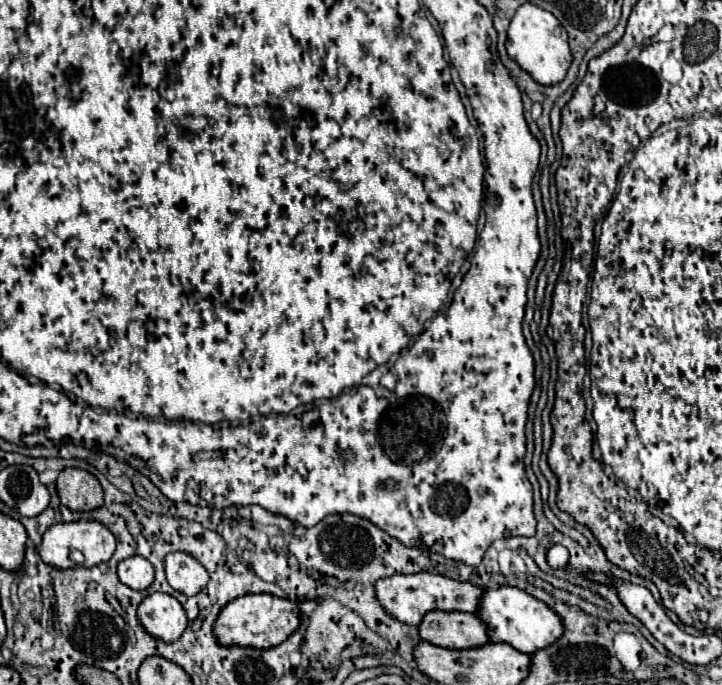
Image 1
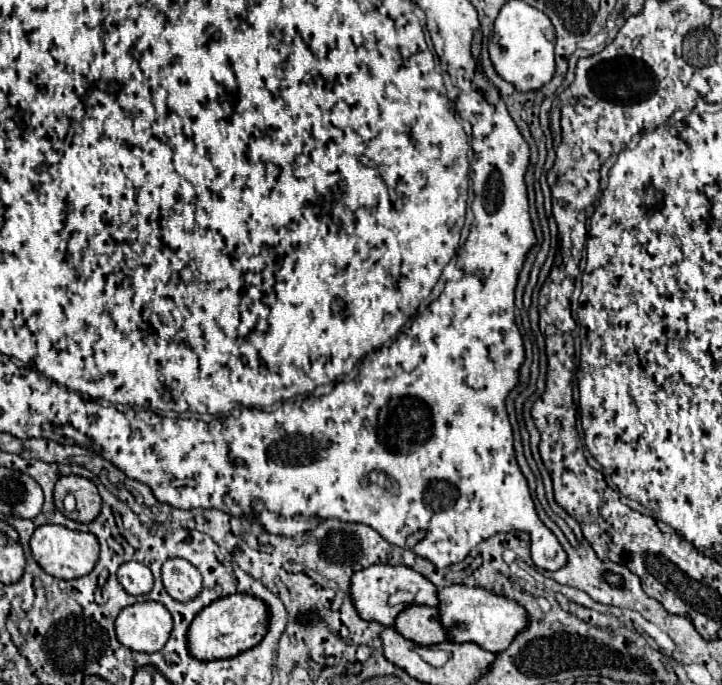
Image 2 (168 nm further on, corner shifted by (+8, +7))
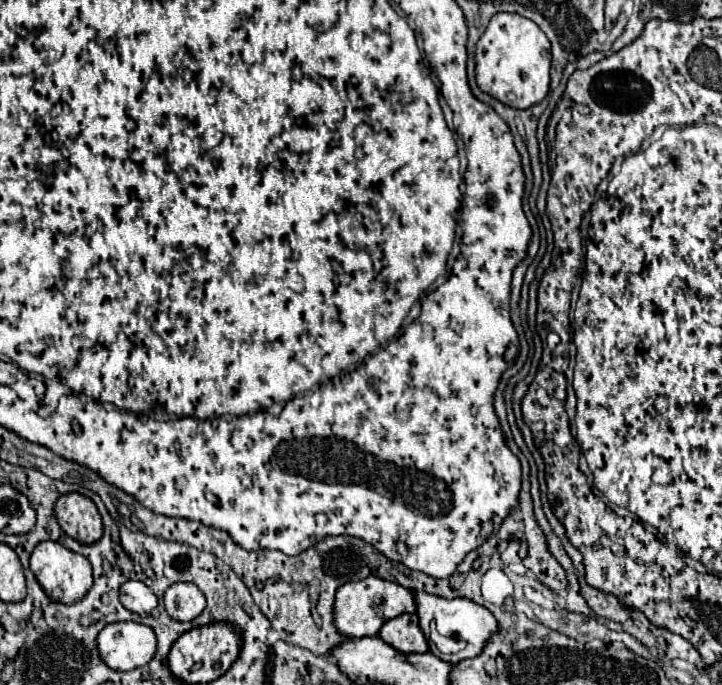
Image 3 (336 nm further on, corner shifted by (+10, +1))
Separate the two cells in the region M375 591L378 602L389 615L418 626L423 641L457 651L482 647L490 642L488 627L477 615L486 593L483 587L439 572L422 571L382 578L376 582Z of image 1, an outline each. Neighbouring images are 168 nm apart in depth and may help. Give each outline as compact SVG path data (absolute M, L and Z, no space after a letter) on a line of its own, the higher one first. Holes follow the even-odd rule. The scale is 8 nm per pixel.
M422 571L409 575L393 575L376 582L376 597L389 615L409 625L419 626L426 613L447 611L477 613L486 590L469 581L453 579L439 572Z
M430 611L418 630L423 641L457 651L482 647L490 642L488 627L477 613Z

